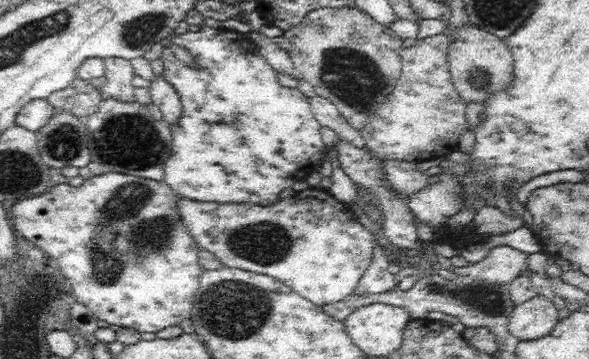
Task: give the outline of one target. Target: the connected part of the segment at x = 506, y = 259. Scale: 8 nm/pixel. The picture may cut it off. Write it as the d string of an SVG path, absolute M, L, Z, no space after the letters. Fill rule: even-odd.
M500 245L492 248L483 260L466 267L452 268L452 272L467 274L476 280L508 284L526 273L527 267L528 253L512 246Z

